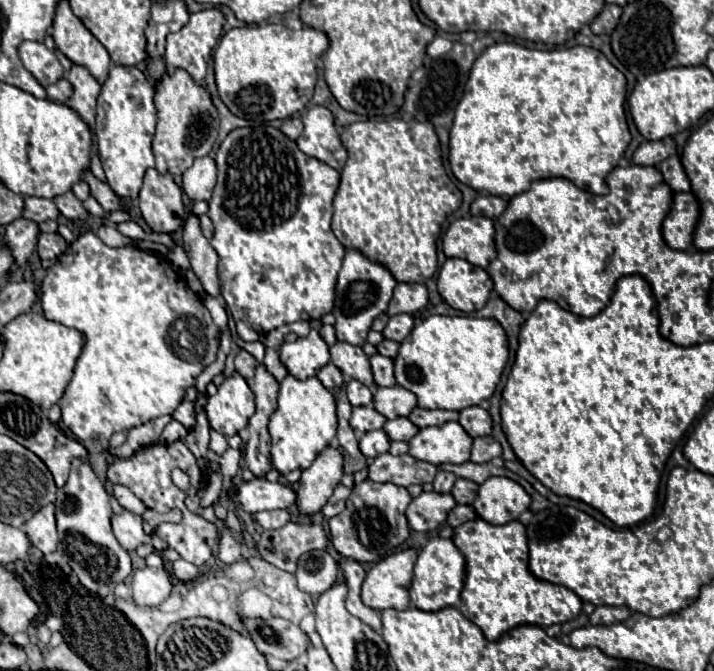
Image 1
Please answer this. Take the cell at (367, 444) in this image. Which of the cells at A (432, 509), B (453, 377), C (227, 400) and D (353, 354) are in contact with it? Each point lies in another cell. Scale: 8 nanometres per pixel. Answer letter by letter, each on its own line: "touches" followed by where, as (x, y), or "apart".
A: apart
B: apart
C: apart
D: apart

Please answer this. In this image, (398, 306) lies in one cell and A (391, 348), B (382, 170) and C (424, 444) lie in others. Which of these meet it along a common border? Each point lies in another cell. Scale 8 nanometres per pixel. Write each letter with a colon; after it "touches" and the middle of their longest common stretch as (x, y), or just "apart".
A: apart
B: touches (411, 282)
C: apart

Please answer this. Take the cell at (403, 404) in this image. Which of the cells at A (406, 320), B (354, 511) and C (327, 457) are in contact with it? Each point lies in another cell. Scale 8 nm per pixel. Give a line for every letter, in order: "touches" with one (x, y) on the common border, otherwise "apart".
A: apart
B: apart
C: apart

